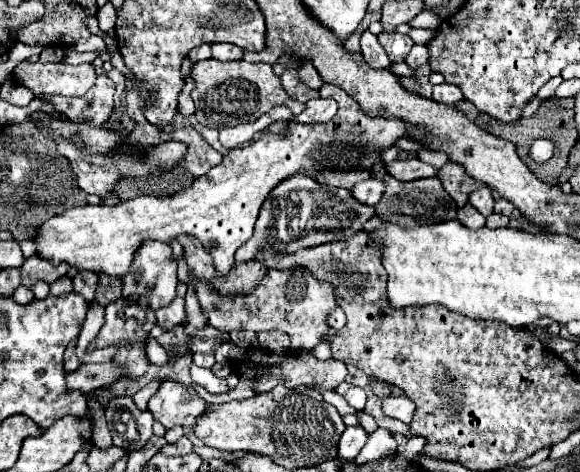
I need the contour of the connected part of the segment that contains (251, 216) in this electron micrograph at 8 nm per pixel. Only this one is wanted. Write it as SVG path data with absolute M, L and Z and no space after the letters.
M324 83L320 97L334 97L338 103L338 113L330 121L312 125L288 121L284 133L266 131L248 147L230 149L222 163L206 175L194 179L192 187L168 197L144 195L130 201L120 201L114 207L72 207L70 211L50 219L46 227L38 229L38 255L54 259L54 263L66 261L76 265L80 271L102 271L112 277L124 277L144 241L170 243L178 239L178 235L186 233L194 235L206 247L214 259L216 275L224 277L234 267L236 249L254 233L260 207L278 183L296 173L310 175L324 171L372 169L374 163L368 165L370 141L378 141L374 155L376 161L382 161L382 153L408 135L408 125L402 119L370 117L352 97L334 85Z

